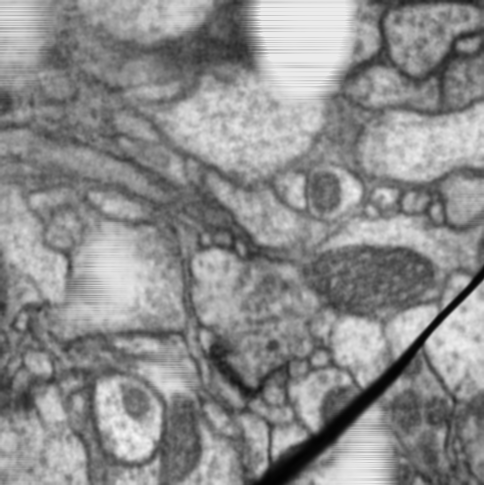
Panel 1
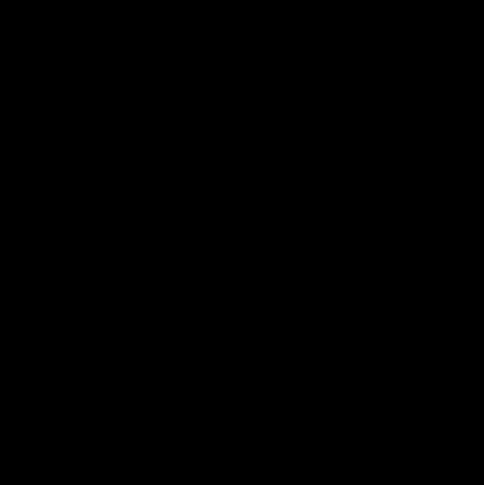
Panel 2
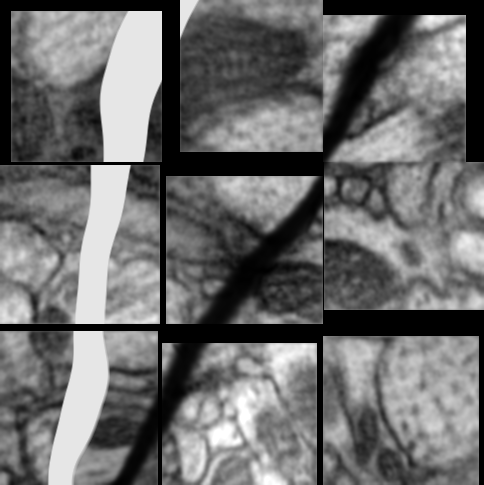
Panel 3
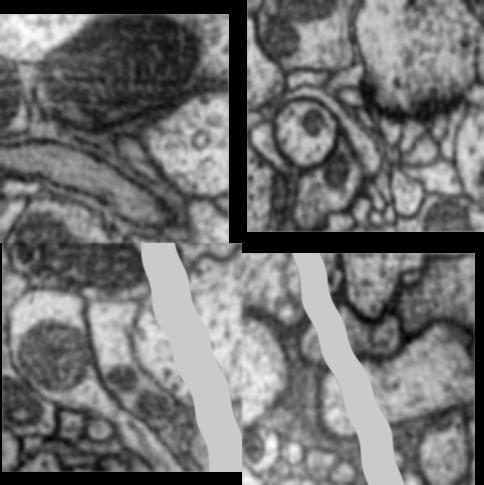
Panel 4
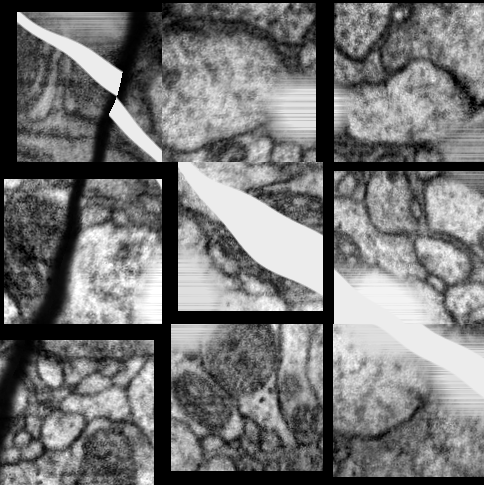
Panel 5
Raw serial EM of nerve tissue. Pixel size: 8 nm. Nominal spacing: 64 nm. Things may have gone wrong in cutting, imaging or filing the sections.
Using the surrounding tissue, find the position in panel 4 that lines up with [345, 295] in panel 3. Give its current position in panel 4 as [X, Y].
[84, 283]

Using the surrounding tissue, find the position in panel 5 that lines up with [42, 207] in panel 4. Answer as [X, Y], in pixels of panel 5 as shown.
[33, 196]

